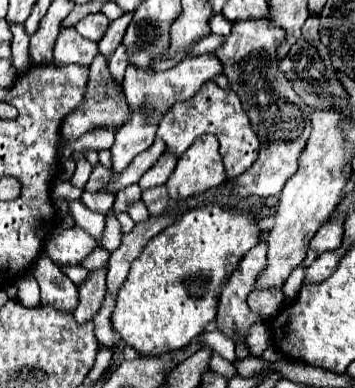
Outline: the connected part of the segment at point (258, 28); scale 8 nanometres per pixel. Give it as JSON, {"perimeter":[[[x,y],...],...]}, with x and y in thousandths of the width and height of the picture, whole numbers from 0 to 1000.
{"perimeter":[[[699,49],[659,59],[654,85],[631,101],[625,121],[603,131],[631,162],[631,193],[648,204],[648,219],[676,250],[682,276],[704,302],[710,332],[732,358],[732,399],[721,420],[670,461],[659,461],[682,508],[789,503],[806,466],[839,441],[845,394],[862,384],[868,353],[879,343],[879,281],[834,245],[828,219],[811,209],[806,188],[789,183],[794,152],[783,152],[783,121],[800,101],[806,80],[766,64],[761,49]]]}

